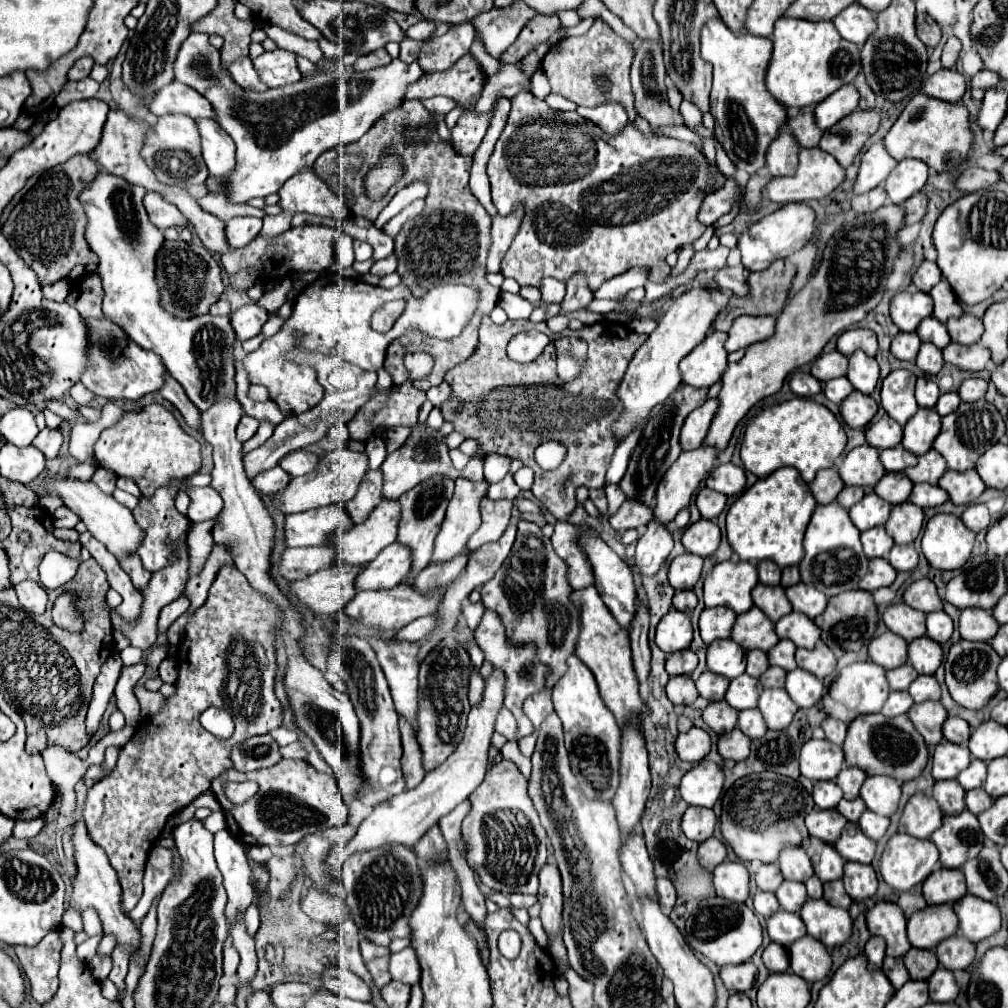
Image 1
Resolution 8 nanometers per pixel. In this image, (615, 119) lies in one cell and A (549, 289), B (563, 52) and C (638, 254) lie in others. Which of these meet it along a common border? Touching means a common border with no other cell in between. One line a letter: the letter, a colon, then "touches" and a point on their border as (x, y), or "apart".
A: apart
B: touches (607, 102)
C: touches (598, 126)

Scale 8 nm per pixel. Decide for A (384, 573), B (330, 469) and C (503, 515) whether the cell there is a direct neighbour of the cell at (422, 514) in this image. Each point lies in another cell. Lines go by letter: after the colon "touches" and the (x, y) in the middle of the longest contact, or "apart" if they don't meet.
A: touches (410, 554)
B: apart
C: apart

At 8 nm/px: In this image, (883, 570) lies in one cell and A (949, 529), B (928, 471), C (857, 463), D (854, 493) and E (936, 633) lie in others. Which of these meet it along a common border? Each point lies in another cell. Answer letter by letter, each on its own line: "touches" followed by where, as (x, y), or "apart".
A: apart
B: apart
C: apart
D: apart
E: apart

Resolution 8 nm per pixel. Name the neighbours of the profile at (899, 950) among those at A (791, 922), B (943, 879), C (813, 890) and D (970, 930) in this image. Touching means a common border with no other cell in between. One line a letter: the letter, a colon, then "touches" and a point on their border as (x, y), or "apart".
A: apart
B: apart
C: apart
D: apart

